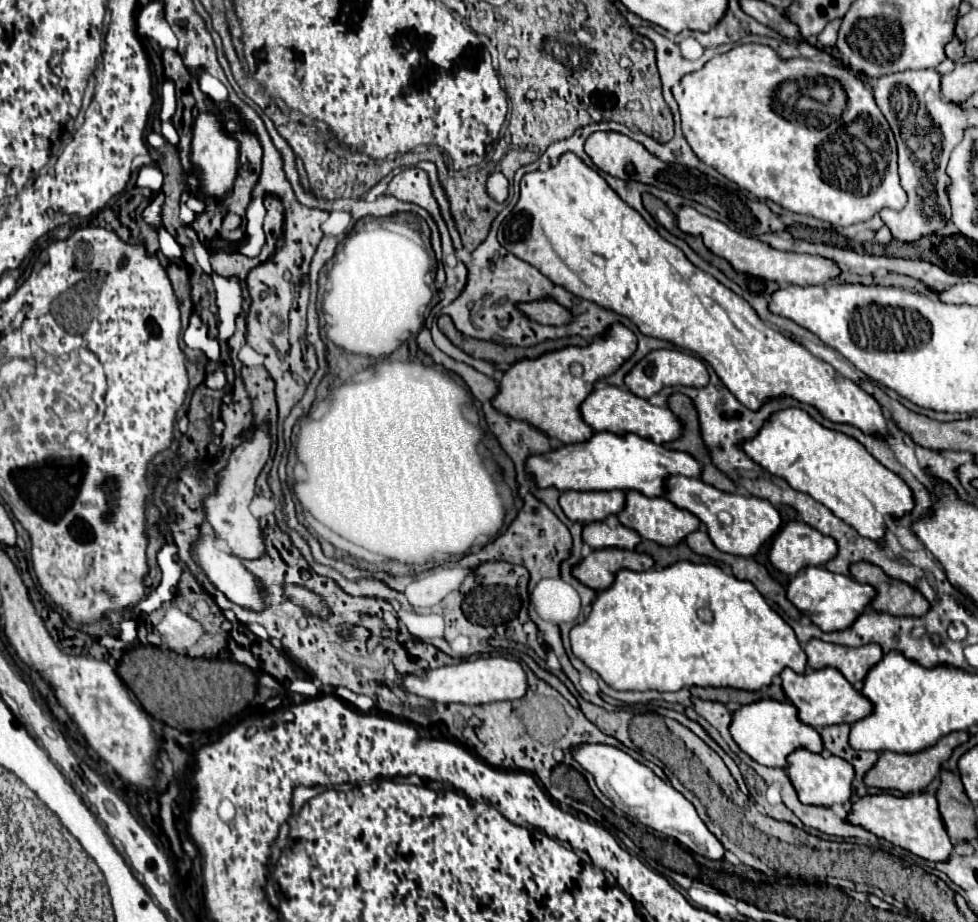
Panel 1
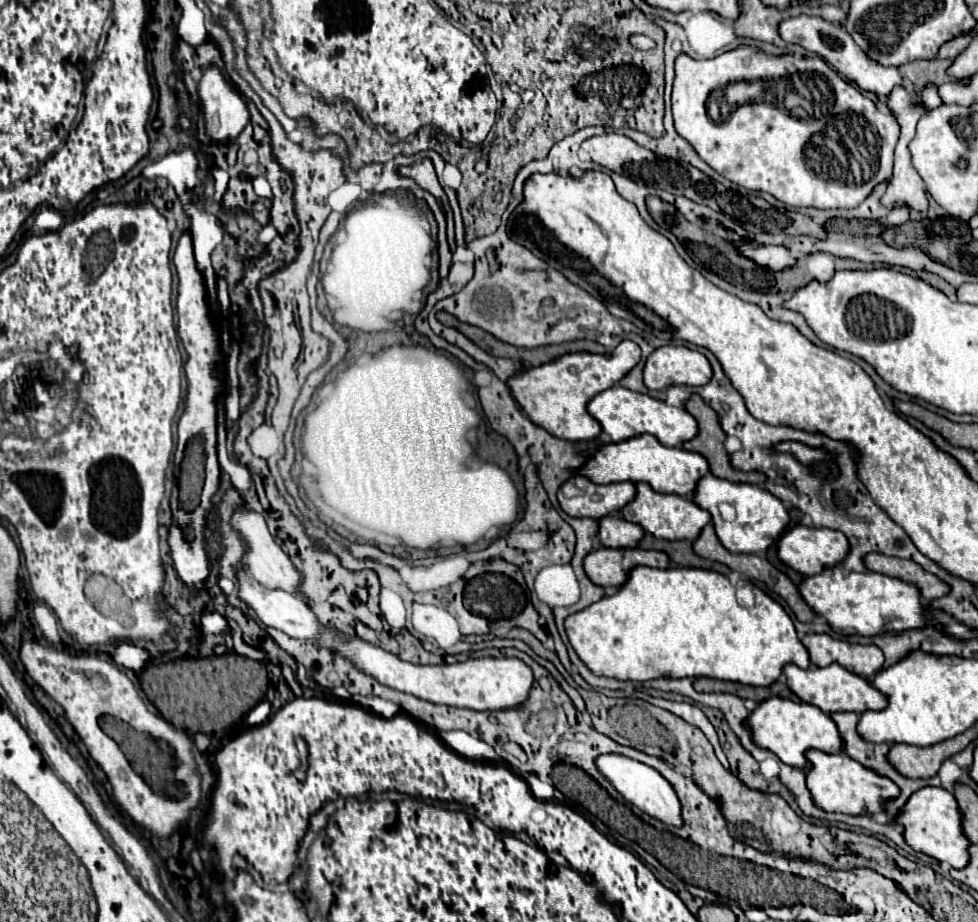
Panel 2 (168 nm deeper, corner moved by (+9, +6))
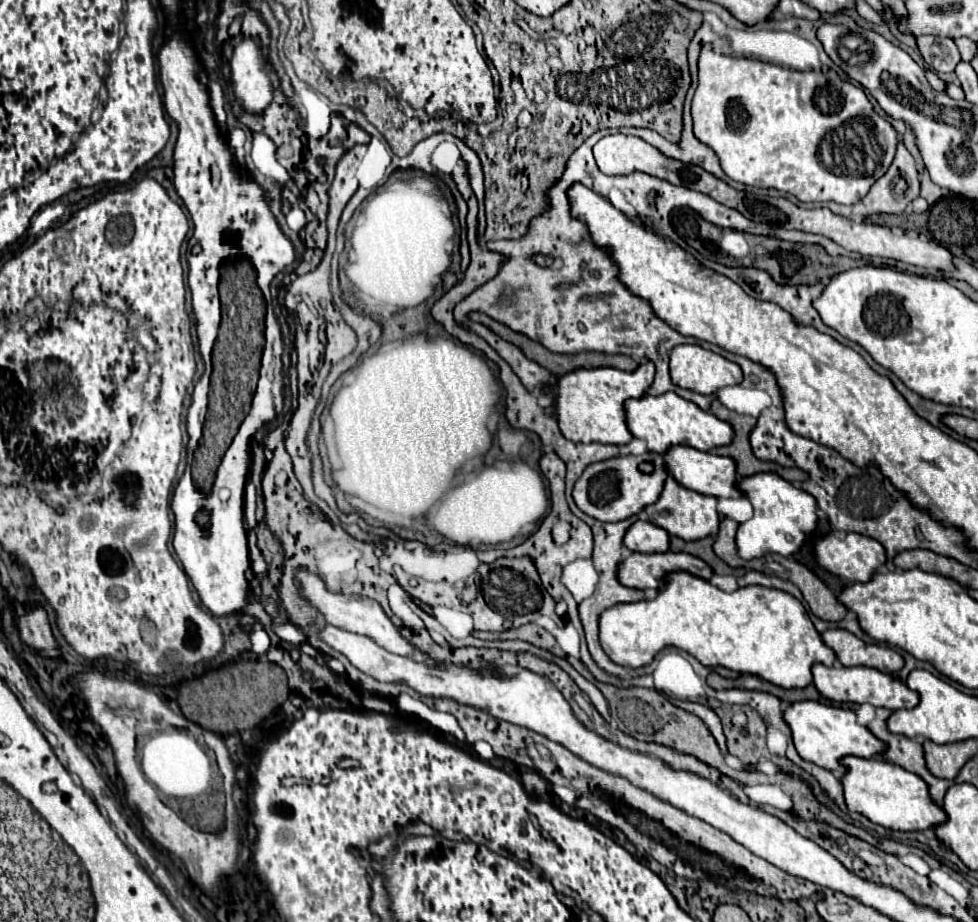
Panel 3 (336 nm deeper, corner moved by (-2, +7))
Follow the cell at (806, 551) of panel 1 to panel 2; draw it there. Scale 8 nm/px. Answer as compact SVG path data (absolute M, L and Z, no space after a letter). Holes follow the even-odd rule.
M794 526L782 534L778 540L778 556L782 562L786 562L796 572L802 572L806 576L820 574L820 570L828 566L838 566L848 556L848 538L830 528L808 528L808 526Z

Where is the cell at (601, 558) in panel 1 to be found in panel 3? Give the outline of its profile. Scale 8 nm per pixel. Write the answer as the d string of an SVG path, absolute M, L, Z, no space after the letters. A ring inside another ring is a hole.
M665 551L665 553L649 553L649 555L631 553L627 559L619 563L617 579L625 587L657 589L659 585L663 585L663 573L669 571L689 571L703 579L711 579L713 575L711 567L699 557L693 557L689 553Z

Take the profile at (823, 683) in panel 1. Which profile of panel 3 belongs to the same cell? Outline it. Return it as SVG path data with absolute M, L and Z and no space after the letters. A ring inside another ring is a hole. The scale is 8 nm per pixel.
M821 663L813 665L813 685L817 691L837 703L871 703L875 707L885 707L889 711L895 709L913 709L919 703L917 693L911 693L907 685L887 673L879 673L871 667L825 667Z

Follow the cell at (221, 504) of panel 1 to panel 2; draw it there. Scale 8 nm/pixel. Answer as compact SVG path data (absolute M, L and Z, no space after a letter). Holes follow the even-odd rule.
M238 508L234 512L234 518L232 518L232 524L234 528L246 538L250 550L246 552L244 556L244 564L248 564L248 572L252 578L256 578L260 584L268 586L270 590L284 590L284 592L290 592L290 594L296 594L296 596L302 596L306 600L306 596L300 592L300 586L302 586L302 576L300 572L296 570L296 566L292 564L292 560L288 558L288 554L276 544L276 540L272 538L272 534L268 532L268 526L264 522L264 516L256 514L256 512L248 512L242 508Z

